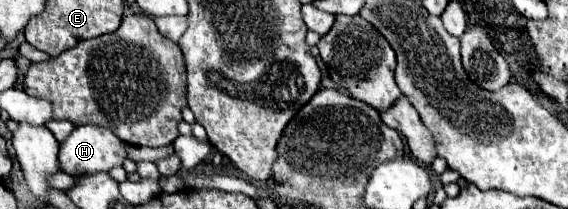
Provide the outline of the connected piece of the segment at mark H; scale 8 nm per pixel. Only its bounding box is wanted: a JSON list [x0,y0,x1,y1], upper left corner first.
[60,126,126,176]

